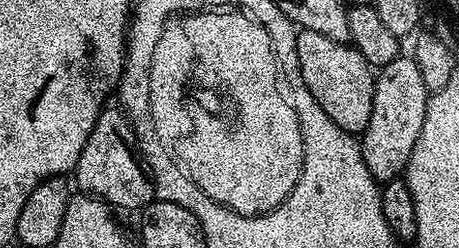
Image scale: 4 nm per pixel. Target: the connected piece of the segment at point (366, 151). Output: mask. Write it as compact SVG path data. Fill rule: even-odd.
M401 54L384 68L378 69L373 94L373 114L369 114L369 126L361 133L361 147L365 166L369 166L369 174L380 182L398 180L407 171L407 163L413 154L413 146L417 146L417 138L421 138L421 126L425 126L425 110L429 93L425 86L425 78L421 70L417 70L417 62L410 55Z

